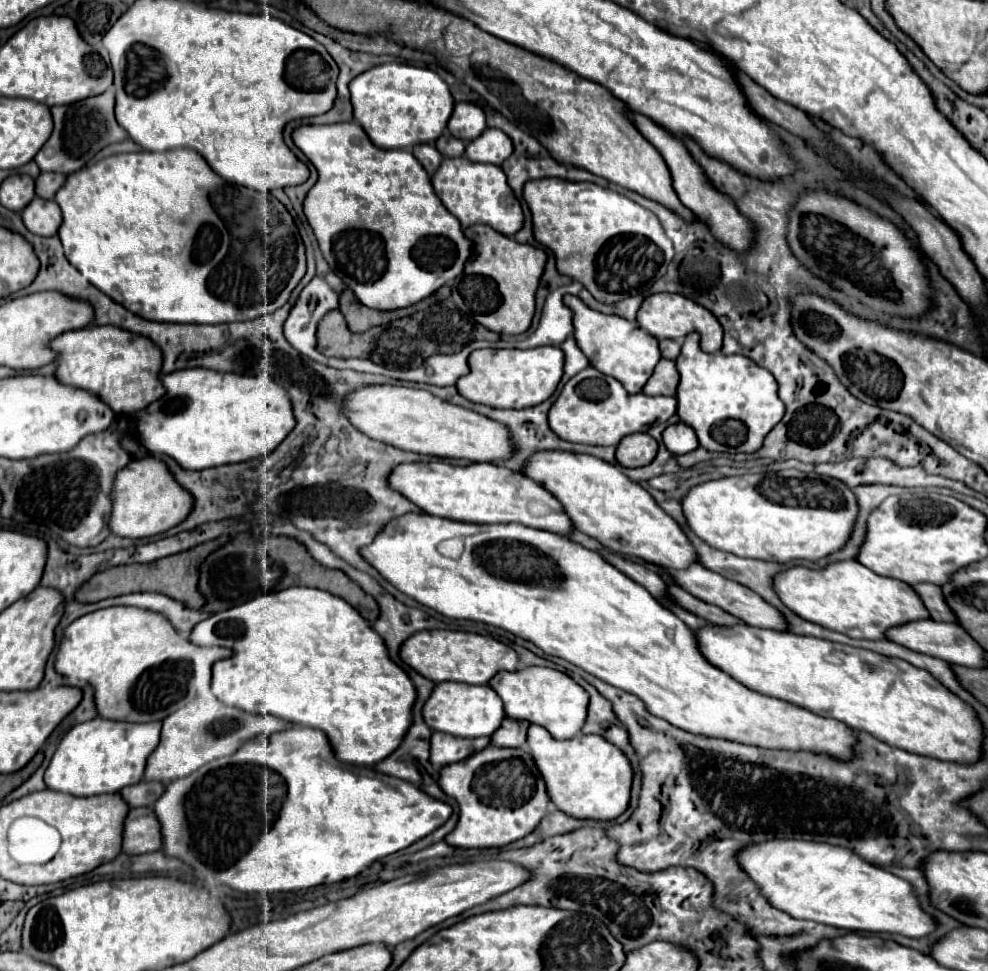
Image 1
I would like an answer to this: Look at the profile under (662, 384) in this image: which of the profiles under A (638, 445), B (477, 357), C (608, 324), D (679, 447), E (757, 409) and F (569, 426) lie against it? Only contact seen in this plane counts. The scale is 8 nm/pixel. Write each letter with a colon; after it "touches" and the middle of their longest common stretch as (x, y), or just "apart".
A: apart
B: apart
C: touches (651, 374)
D: apart
E: touches (678, 377)
F: touches (657, 395)

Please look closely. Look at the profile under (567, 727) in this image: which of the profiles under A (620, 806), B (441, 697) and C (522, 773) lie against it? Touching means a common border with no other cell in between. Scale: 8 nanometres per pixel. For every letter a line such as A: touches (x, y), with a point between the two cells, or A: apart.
A: touches (551, 733)
B: touches (499, 698)
C: apart

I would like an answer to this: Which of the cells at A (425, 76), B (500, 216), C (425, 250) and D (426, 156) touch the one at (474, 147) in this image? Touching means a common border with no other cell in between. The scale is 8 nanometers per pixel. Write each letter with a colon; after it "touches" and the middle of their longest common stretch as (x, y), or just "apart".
A: apart
B: touches (481, 162)
C: apart
D: apart

